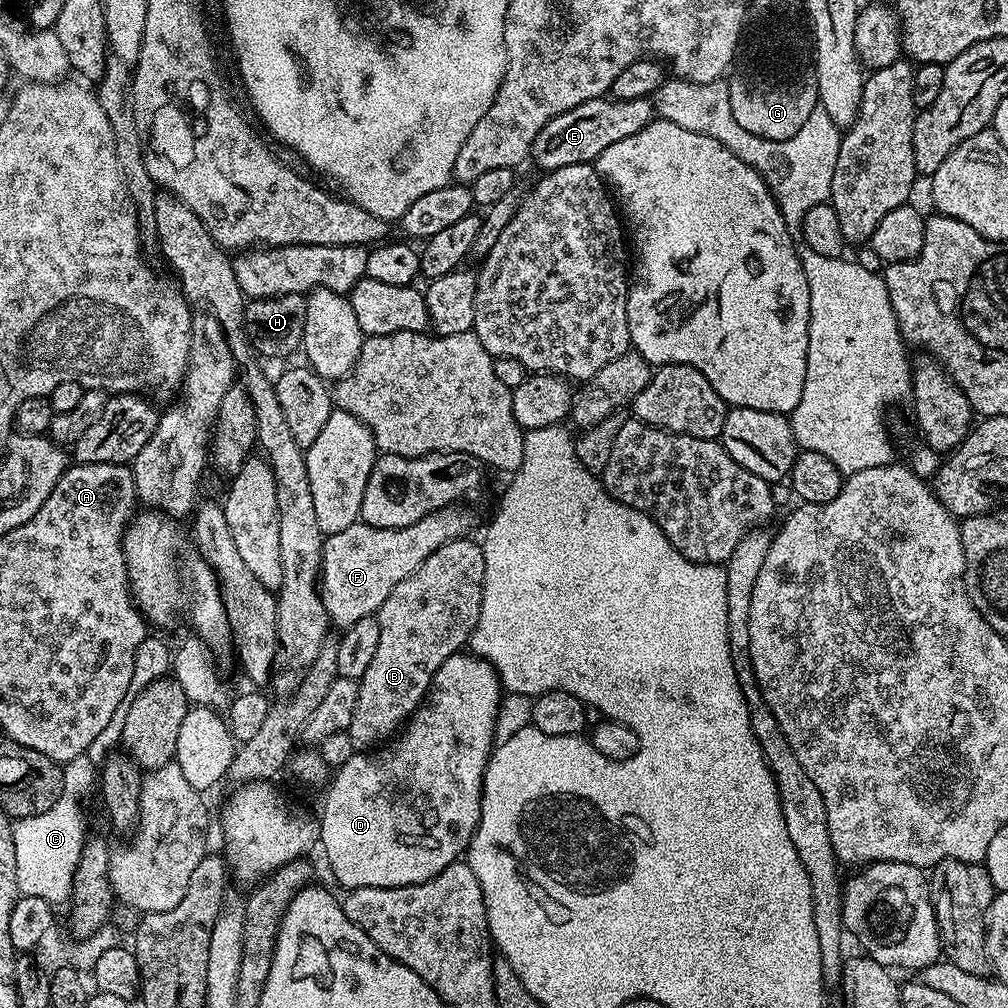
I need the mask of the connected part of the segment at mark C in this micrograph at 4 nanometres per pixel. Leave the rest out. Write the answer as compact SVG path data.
M85 754L74 758L73 760L67 761L63 765L64 770L64 793L58 798L58 802L54 806L50 806L50 810L46 810L46 814L34 814L33 816L22 816L19 817L13 823L12 826L12 837L14 838L14 858L16 862L16 891L20 896L33 896L34 898L46 898L46 902L50 902L53 906L60 906L60 904L67 905L72 899L72 883L74 882L74 872L78 866L78 858L82 854L84 849L84 842L86 839L86 833L84 833L84 812L80 809L80 799L87 794L88 791L93 791L94 785L98 780L98 768L94 763L92 765L91 755Z

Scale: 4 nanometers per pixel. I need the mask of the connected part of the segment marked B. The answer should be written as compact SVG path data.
M461 538L446 542L446 546L438 546L438 550L434 550L430 558L426 558L426 562L422 562L422 566L410 574L410 578L398 582L398 586L390 590L390 598L382 602L375 615L378 622L378 650L370 666L366 666L366 674L362 674L358 681L358 702L354 706L354 718L350 718L347 730L357 749L368 750L395 737L405 721L423 704L438 666L442 666L446 658L455 656L467 645L474 626L478 626L485 574L483 547L477 541L475 544L472 538Z

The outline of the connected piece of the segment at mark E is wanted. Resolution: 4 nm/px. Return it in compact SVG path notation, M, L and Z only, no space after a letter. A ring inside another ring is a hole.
M601 98L582 102L582 106L574 106L574 110L566 110L566 114L558 114L542 126L532 143L531 163L536 163L544 172L553 172L562 166L592 164L600 157L602 150L606 150L606 146L614 146L614 142L622 142L622 138L638 134L638 130L645 128L653 118L654 104L648 98Z

